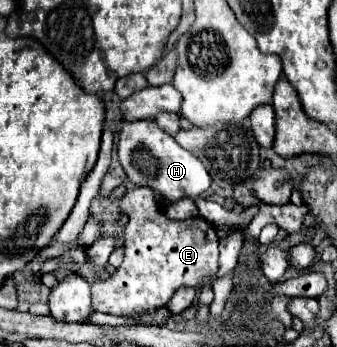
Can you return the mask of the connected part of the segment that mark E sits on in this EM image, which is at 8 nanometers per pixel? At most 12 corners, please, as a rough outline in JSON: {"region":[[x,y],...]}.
{"region":[[150,188],[130,218],[112,308],[144,316],[218,274],[216,228],[170,220]]}

